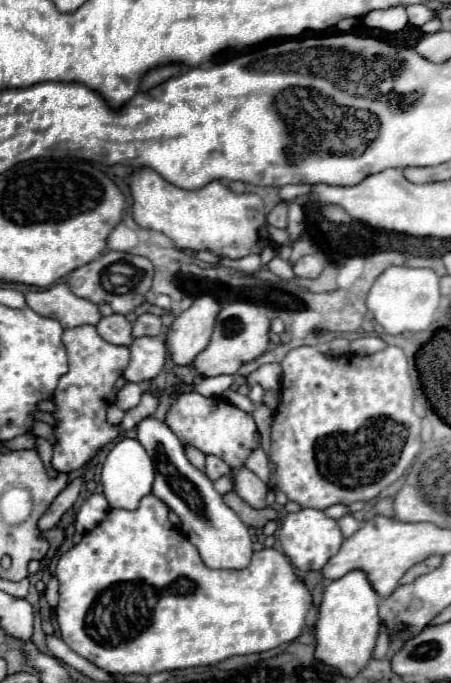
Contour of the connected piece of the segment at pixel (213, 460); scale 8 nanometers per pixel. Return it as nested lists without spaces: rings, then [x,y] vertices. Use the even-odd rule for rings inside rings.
[[[206,455],[206,467],[204,467],[204,473],[206,473],[212,481],[216,481],[218,477],[228,475],[228,473],[230,473],[230,467],[228,467],[220,457],[216,457],[216,455]]]

